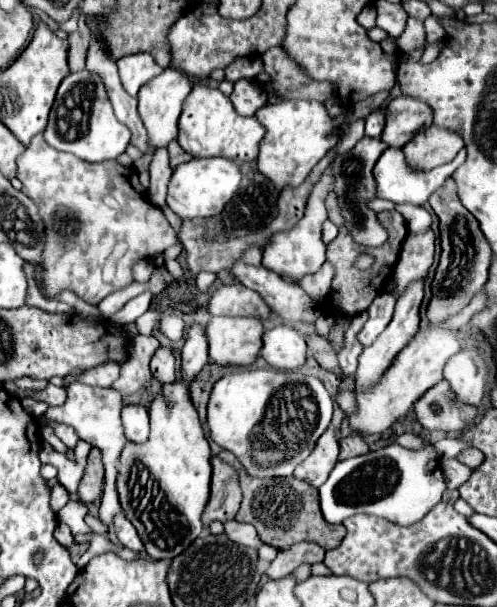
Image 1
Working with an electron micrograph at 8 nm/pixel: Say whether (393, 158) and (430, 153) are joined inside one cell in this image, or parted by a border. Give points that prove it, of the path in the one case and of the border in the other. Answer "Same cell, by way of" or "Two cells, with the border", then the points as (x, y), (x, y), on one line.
Two cells, with the border (402, 148), (408, 163), (413, 165), (413, 168), (418, 169), (433, 169), (437, 166), (442, 166), (447, 162), (453, 161), (455, 156), (464, 149)

